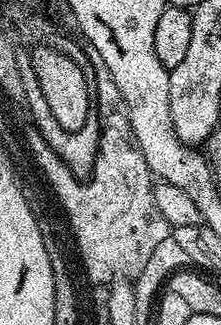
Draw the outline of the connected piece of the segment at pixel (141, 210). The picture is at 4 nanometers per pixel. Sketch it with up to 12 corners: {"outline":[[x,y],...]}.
{"outline":[[99,53],[90,181],[42,133],[34,153],[90,273],[126,283],[172,236],[123,93]]}

